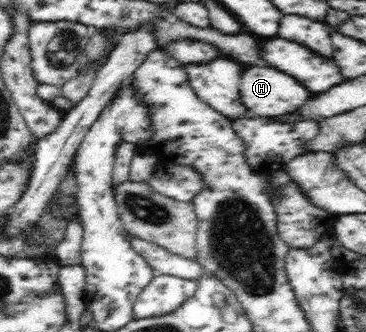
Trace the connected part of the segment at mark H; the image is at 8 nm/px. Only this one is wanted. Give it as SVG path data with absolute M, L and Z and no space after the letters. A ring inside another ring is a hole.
M255 66L255 68L247 68L241 76L241 100L257 116L277 118L277 116L293 114L305 104L307 98L309 98L309 92L301 82L297 82L293 76L287 76L285 72L279 72L275 68Z

